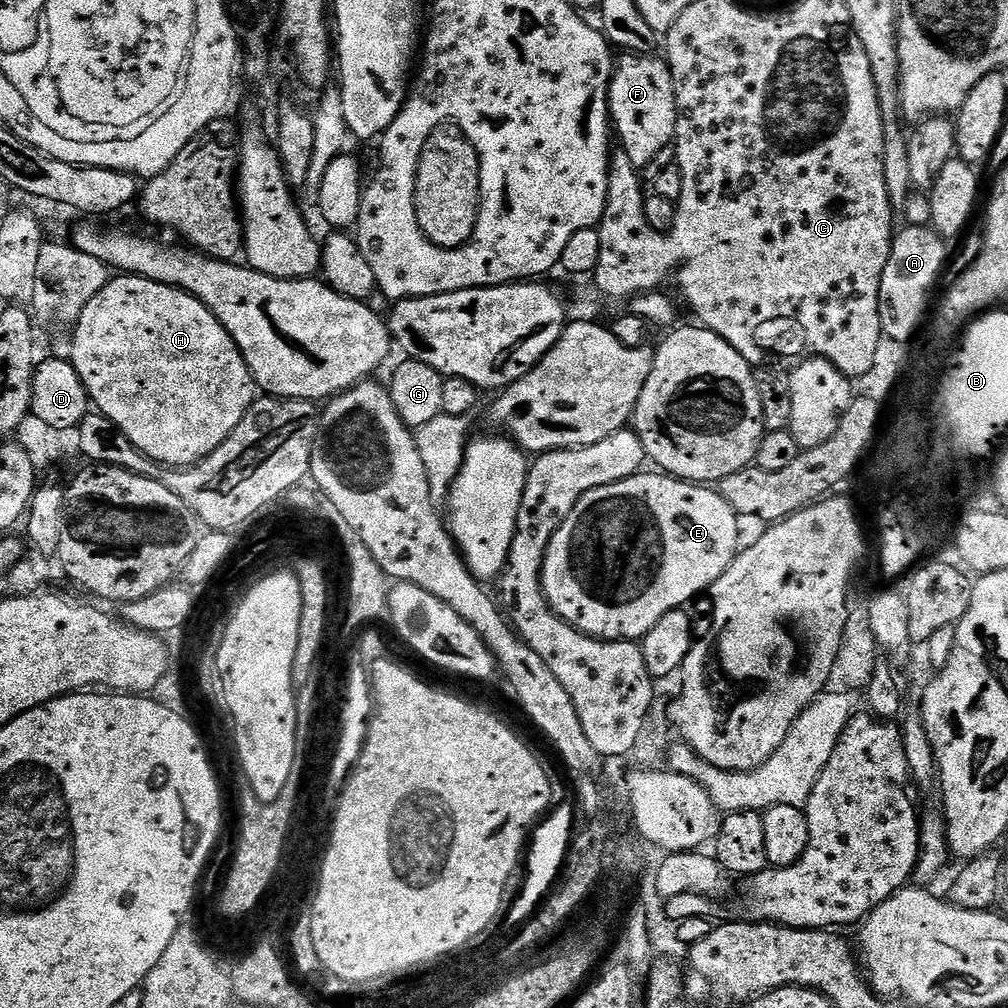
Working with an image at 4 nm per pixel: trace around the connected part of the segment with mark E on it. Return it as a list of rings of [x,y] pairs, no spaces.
[[[641,471],[639,476],[631,476],[622,482],[614,482],[610,486],[598,486],[598,490],[590,490],[590,494],[582,494],[570,510],[570,518],[562,522],[562,526],[554,534],[550,546],[546,550],[544,568],[540,571],[540,581],[544,587],[544,596],[549,606],[570,626],[588,636],[597,636],[600,640],[635,640],[643,641],[644,636],[662,618],[662,614],[670,614],[675,608],[684,608],[699,592],[707,593],[713,582],[722,578],[722,574],[732,565],[737,552],[741,551],[738,538],[738,516],[736,511],[722,498],[715,487],[703,484],[689,484],[687,480],[677,480],[674,476],[661,474],[659,471]]]

